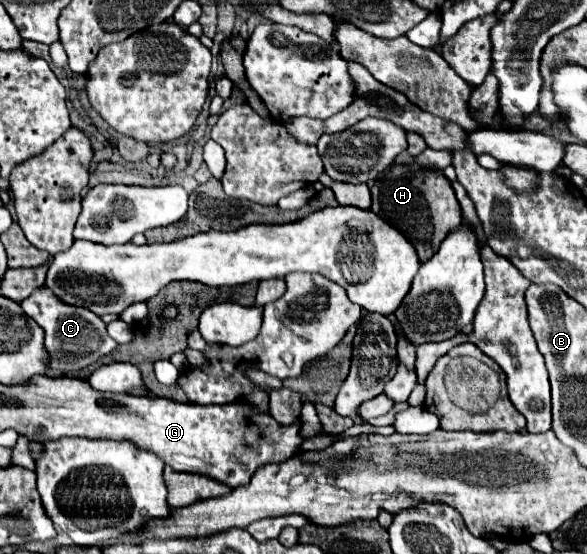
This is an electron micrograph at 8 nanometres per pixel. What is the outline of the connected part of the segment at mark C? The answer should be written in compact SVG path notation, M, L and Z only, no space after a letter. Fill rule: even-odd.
M47 287L35 289L35 293L31 297L21 301L21 307L23 307L25 315L35 319L35 323L45 331L43 345L45 345L49 359L51 359L49 369L55 373L67 375L67 373L75 373L79 369L85 369L87 365L99 361L101 357L113 353L119 347L119 343L107 335L105 323L101 321L99 315L91 313L89 309L73 307L73 305L63 303L61 299L55 299L53 291Z

